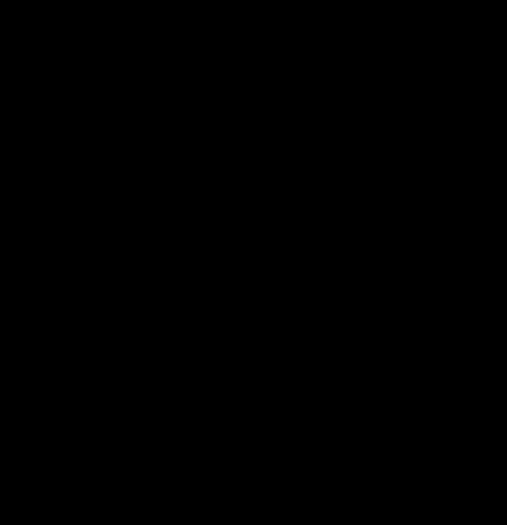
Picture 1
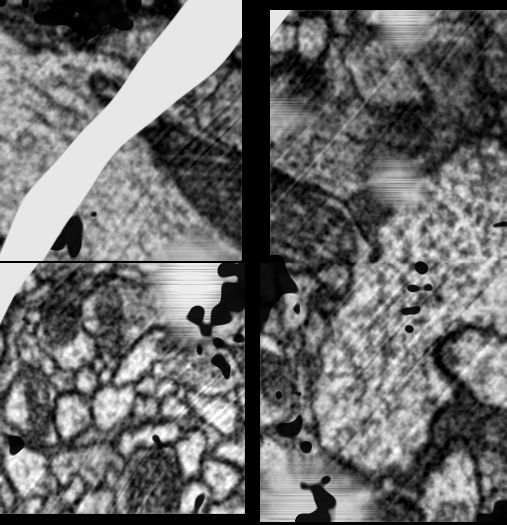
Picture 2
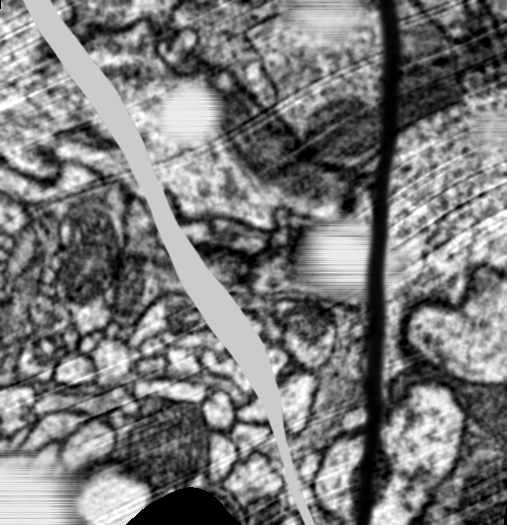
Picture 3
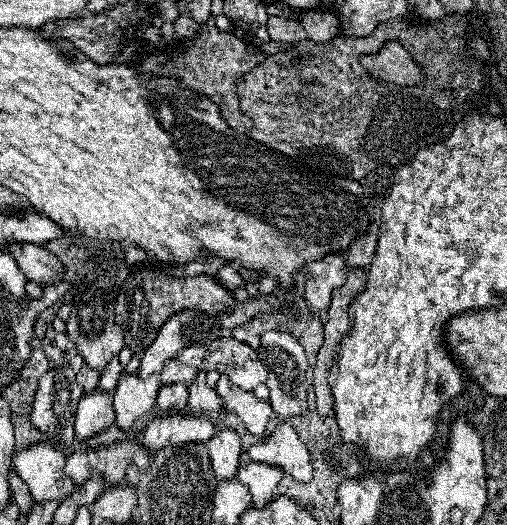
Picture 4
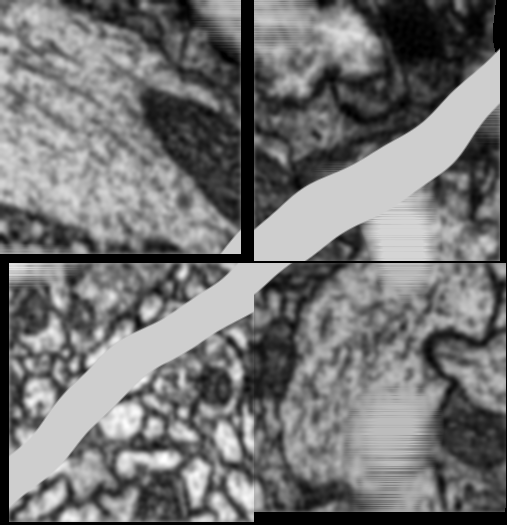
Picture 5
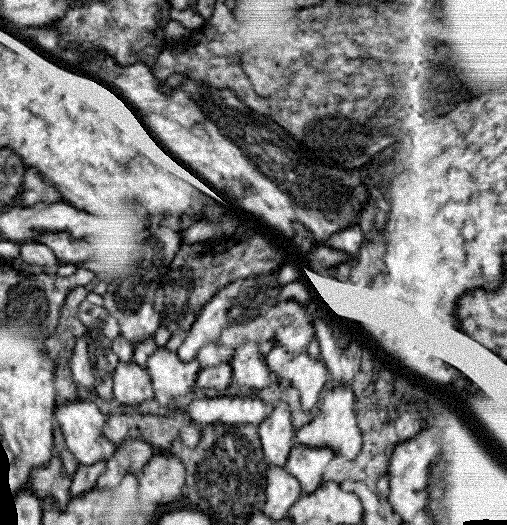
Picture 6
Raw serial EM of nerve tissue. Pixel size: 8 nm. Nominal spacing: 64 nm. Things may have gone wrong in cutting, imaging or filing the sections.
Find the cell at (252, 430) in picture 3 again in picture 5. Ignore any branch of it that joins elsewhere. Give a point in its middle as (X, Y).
(227, 516)

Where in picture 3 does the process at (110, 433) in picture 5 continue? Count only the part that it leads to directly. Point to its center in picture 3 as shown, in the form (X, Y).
(114, 360)

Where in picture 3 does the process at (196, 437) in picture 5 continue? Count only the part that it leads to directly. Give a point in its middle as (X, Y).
(182, 361)

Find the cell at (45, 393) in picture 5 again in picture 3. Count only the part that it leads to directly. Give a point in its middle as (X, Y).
(74, 370)

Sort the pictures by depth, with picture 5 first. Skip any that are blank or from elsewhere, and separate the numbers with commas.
5, 2, 4, 6, 3

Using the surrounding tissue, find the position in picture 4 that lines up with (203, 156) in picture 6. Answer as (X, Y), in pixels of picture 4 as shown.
(156, 184)

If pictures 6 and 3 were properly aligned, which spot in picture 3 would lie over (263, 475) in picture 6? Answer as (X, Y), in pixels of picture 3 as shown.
(205, 444)

